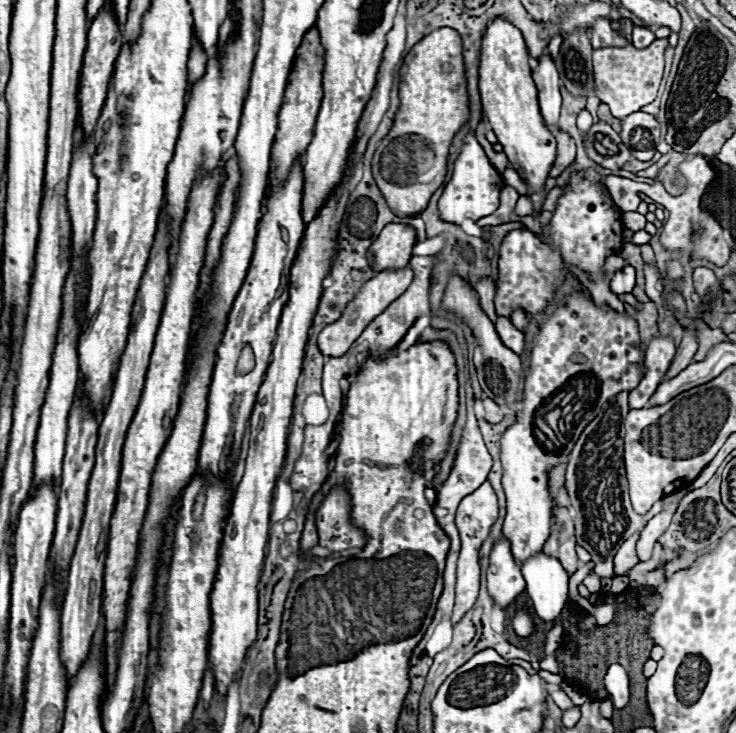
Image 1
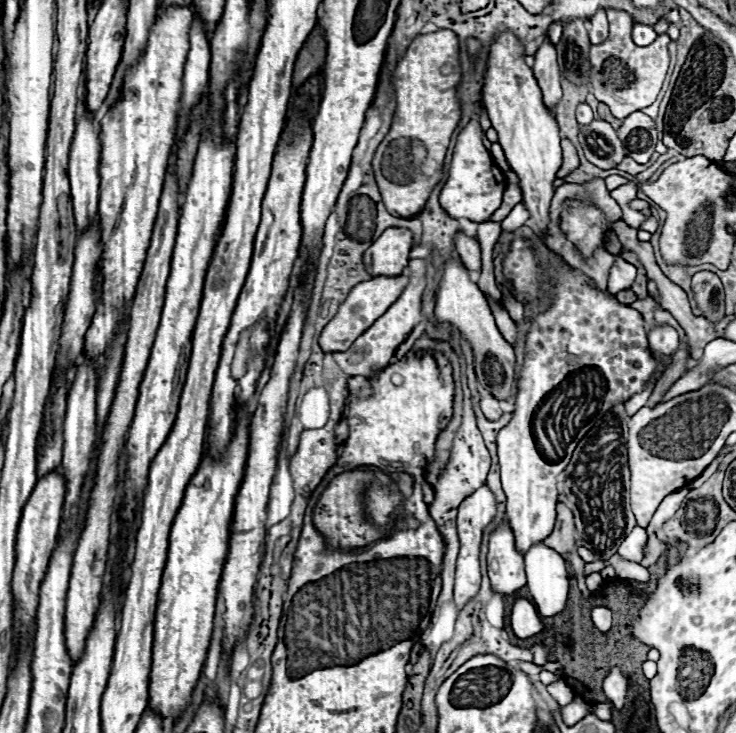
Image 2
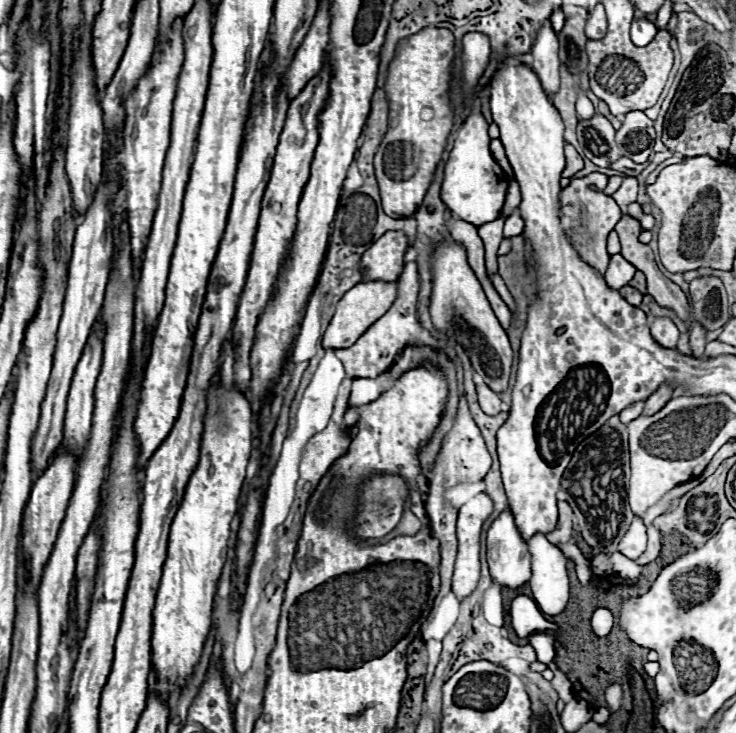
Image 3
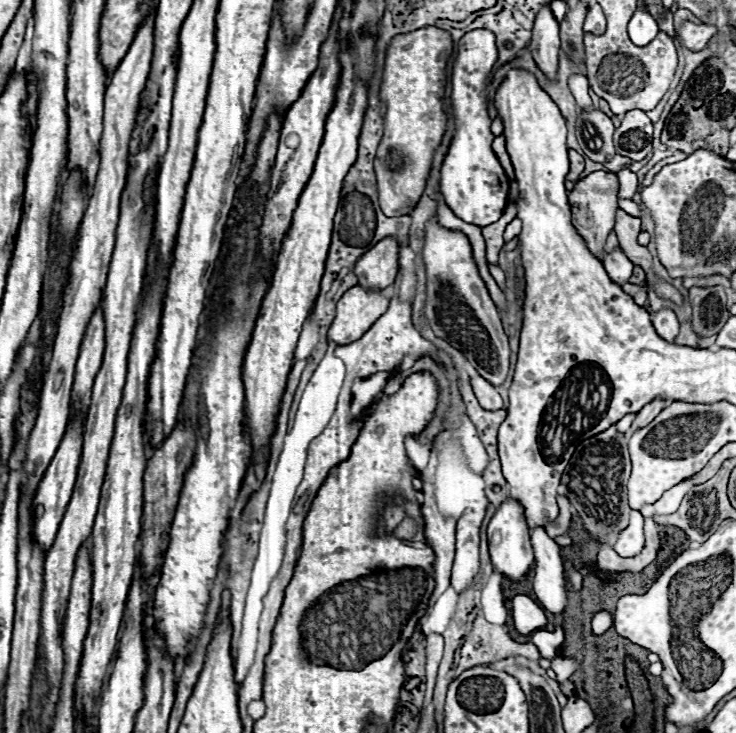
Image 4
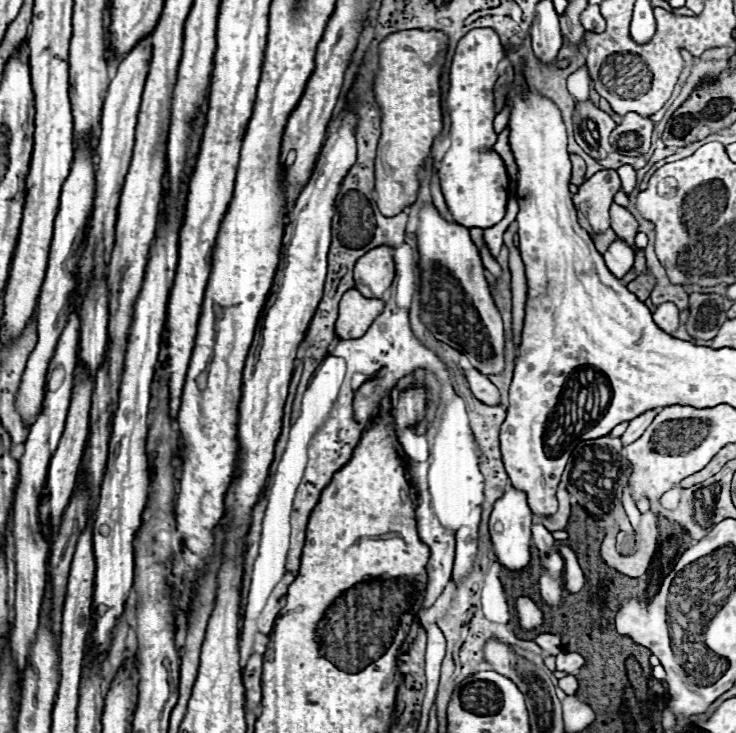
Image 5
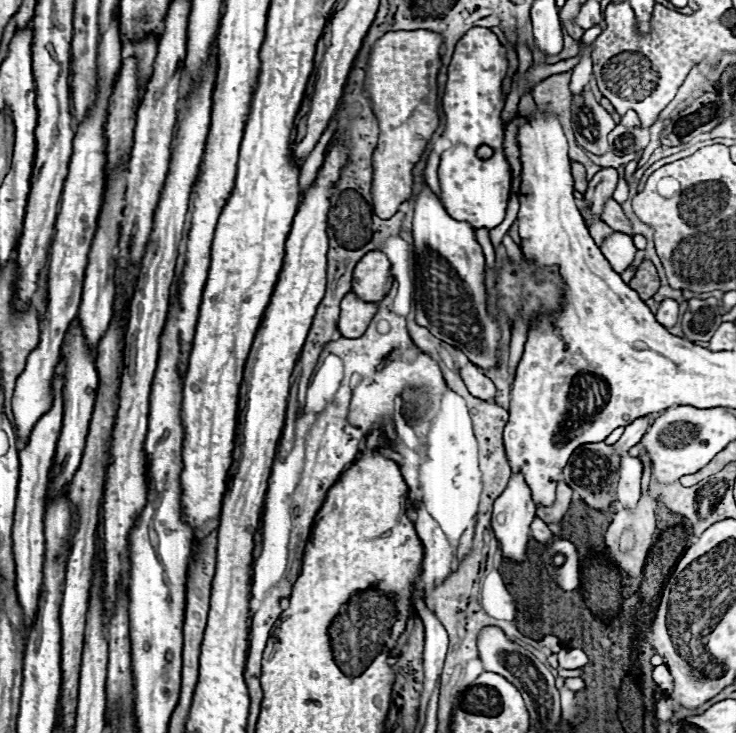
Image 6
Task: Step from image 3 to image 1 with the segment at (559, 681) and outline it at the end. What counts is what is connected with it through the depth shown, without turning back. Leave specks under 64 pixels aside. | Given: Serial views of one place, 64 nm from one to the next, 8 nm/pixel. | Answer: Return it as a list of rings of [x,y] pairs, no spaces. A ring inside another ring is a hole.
[[[561,688],[554,691],[549,690],[549,694],[552,700],[556,703],[556,705],[563,711],[574,707],[574,704],[571,701],[571,699],[567,696],[567,694]]]

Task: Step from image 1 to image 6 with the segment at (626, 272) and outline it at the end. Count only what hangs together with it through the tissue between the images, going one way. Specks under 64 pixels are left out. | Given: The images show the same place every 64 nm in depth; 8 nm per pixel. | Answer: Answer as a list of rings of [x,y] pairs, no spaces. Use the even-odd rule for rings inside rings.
[[[612,232],[608,238],[604,238],[600,250],[618,274],[630,266],[636,252],[632,244],[632,236],[626,236],[622,232]]]

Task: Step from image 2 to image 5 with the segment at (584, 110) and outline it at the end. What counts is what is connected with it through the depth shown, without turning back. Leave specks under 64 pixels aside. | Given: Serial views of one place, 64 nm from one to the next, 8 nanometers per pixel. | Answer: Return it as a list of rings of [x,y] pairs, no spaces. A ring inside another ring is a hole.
[[[586,64],[580,66],[574,74],[568,76],[568,90],[576,100],[588,100],[588,90],[590,90],[590,74]]]

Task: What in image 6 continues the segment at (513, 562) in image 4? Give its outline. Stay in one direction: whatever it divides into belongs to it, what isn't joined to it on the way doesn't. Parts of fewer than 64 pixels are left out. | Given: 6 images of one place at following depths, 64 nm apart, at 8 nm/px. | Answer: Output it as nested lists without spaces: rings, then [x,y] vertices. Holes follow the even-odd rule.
[[[514,472],[506,490],[494,502],[494,512],[492,512],[492,528],[500,542],[502,554],[506,558],[516,560],[516,562],[522,562],[526,558],[526,542],[528,542],[528,532],[530,532],[530,524],[532,524],[534,516],[536,516],[536,504],[532,500],[532,492],[530,492],[522,472]]]

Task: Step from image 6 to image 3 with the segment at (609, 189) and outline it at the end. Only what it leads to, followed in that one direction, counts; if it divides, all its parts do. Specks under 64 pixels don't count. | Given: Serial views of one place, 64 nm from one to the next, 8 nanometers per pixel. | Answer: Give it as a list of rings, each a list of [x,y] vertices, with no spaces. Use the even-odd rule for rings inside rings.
[[[592,172],[584,178],[576,178],[566,186],[560,194],[560,204],[564,208],[562,218],[566,222],[564,232],[580,252],[580,256],[592,264],[600,274],[606,272],[606,266],[610,262],[610,254],[606,252],[606,238],[614,230],[614,224],[620,220],[620,208],[614,202],[612,196],[604,194],[604,188],[608,186],[608,176],[600,172]]]

